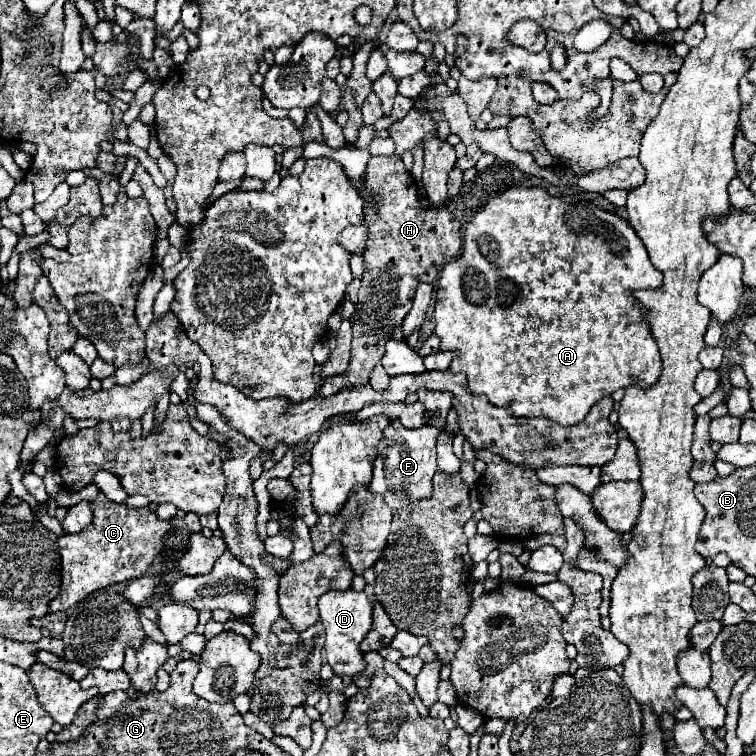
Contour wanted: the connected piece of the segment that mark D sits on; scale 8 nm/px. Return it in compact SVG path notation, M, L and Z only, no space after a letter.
M326 591L318 599L320 609L320 621L326 631L326 643L324 643L324 655L328 665L336 675L358 675L364 671L364 657L360 653L360 643L366 637L366 633L372 627L372 607L374 599L368 597L364 591Z

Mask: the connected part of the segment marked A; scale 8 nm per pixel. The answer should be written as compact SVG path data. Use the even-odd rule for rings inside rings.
M494 163L490 169L484 173L476 175L474 181L466 183L458 197L452 199L452 203L466 203L466 205L476 205L482 203L484 207L472 217L472 221L466 227L464 233L464 247L460 259L448 263L440 275L438 281L438 295L436 295L436 335L440 337L440 349L442 351L452 351L456 353L450 365L452 373L466 373L468 377L468 387L474 395L486 395L492 405L498 407L510 407L516 417L546 417L562 427L572 427L578 425L590 411L590 407L600 401L606 395L612 395L618 389L626 389L630 385L638 387L650 387L658 381L660 371L662 371L662 361L658 353L658 345L654 337L650 335L650 325L642 317L642 307L634 297L634 291L638 289L656 289L662 285L662 273L654 269L654 265L648 259L646 247L642 245L642 239L634 233L628 221L620 219L618 215L606 213L598 209L596 205L588 201L578 201L572 197L552 197L540 187L522 187L524 185L524 173L518 171L518 167L510 163Z

